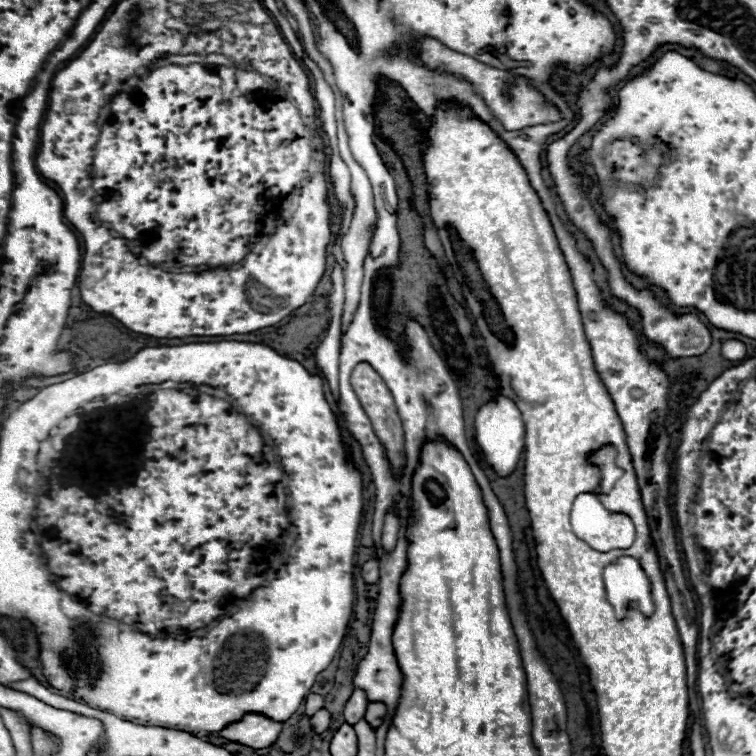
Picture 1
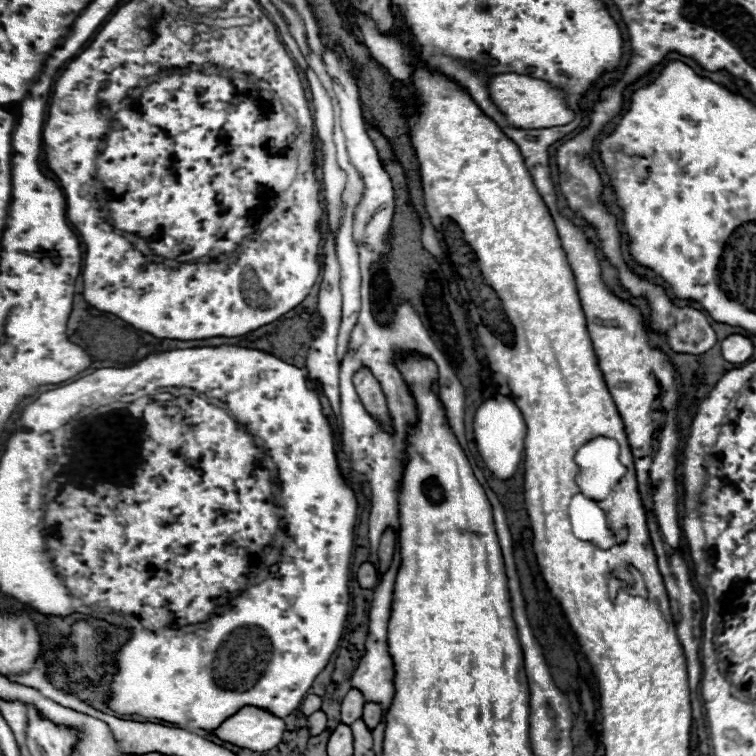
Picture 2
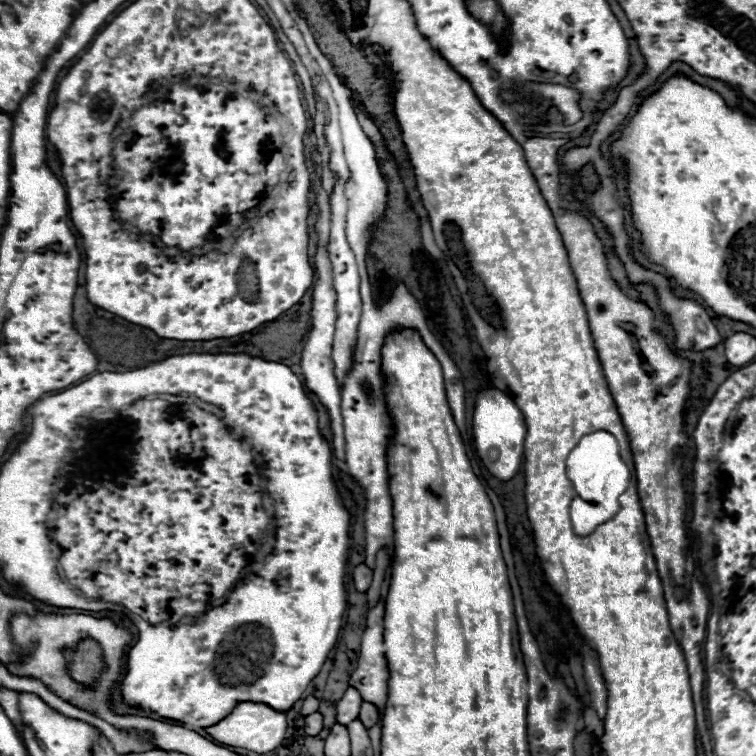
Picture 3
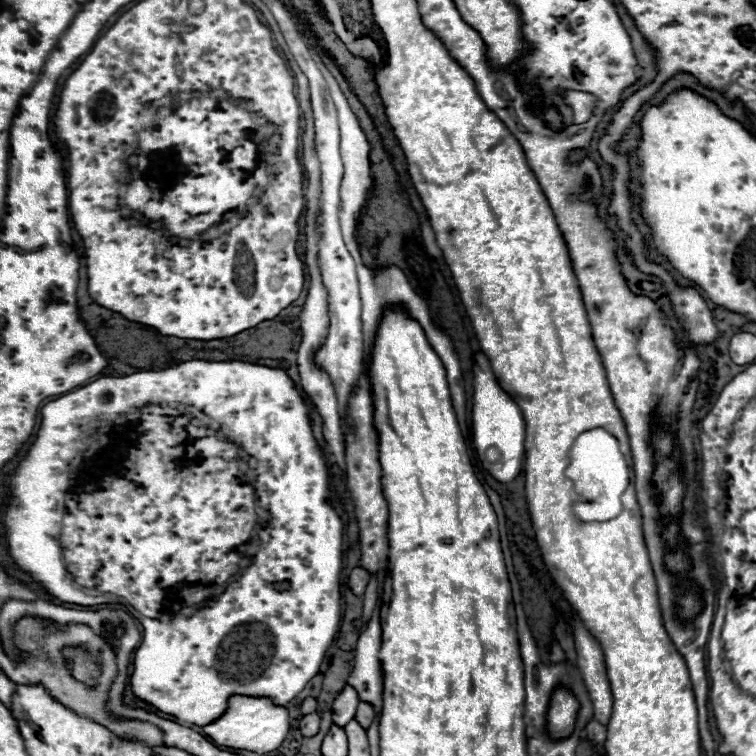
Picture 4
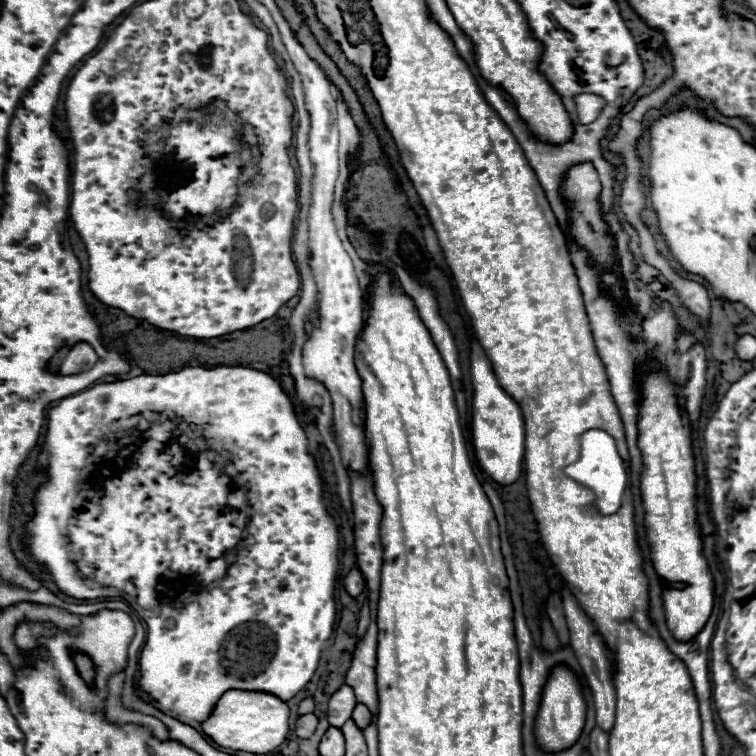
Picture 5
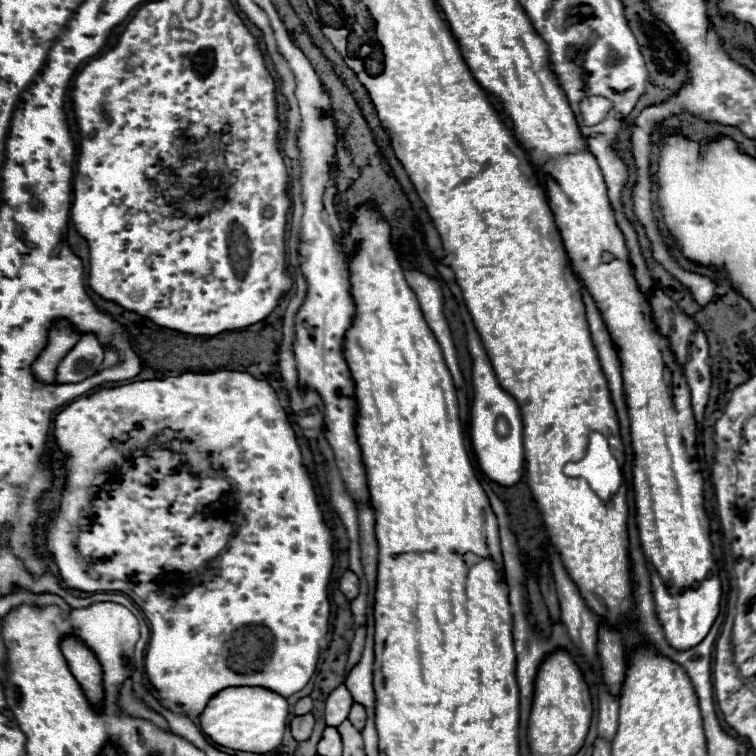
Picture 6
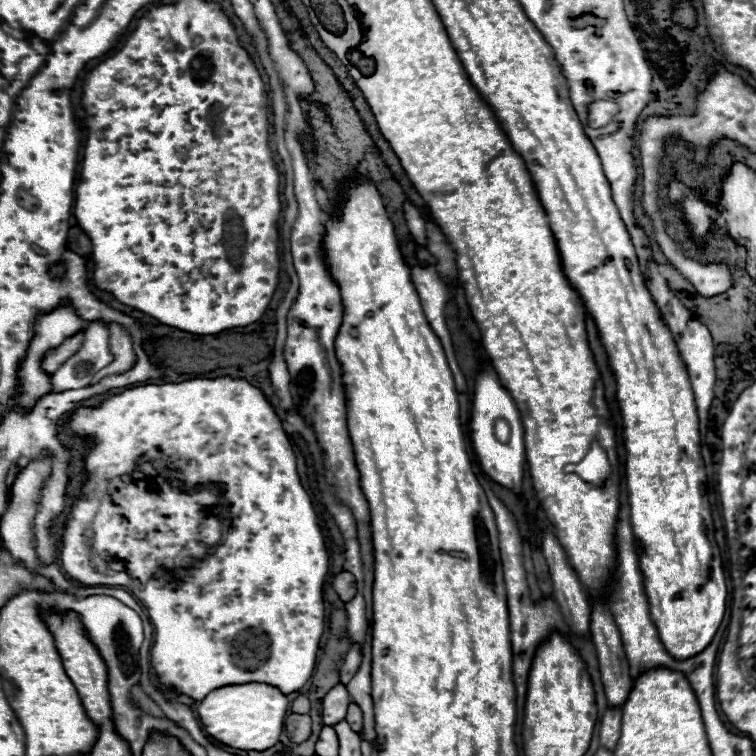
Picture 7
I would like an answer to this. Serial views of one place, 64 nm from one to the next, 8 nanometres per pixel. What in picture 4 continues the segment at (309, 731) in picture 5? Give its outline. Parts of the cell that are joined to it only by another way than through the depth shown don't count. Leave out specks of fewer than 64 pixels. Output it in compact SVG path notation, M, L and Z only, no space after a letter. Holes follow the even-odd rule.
M316 712L302 718L302 722L300 722L300 732L302 732L304 736L314 736L314 734L318 734L318 730L320 730L320 716L318 716Z

